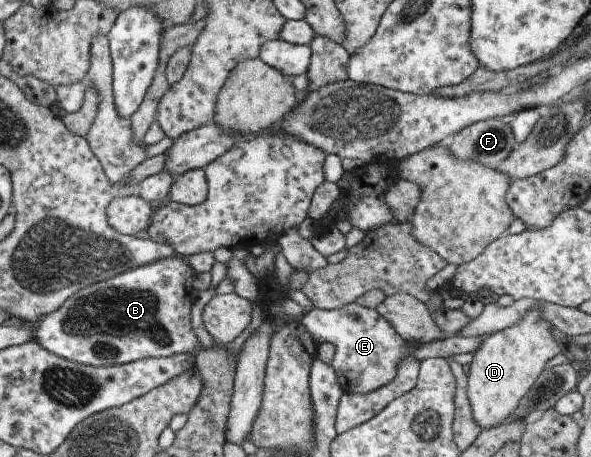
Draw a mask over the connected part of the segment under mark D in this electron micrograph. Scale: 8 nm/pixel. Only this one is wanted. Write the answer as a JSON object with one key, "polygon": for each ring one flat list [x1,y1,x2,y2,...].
{"polygon":[[541,307,528,308,515,323,484,336,473,353,466,376,466,394,472,417,481,430,506,423,518,403,542,373,544,365,563,348,550,332,551,323,541,316]]}

